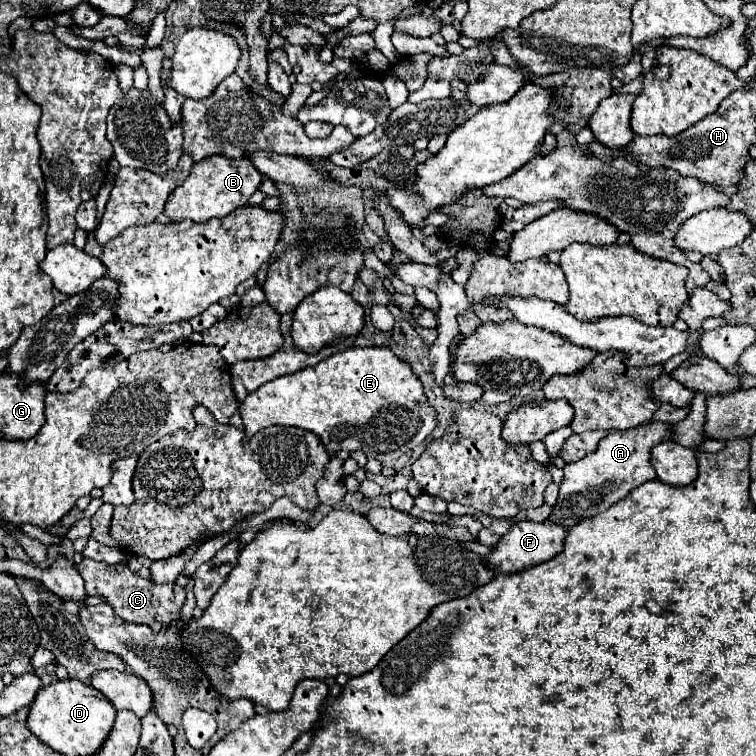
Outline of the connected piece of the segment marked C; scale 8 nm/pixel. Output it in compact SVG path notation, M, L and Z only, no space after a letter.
M84 558L80 564L76 564L78 574L84 578L86 582L86 592L92 594L100 594L106 596L110 606L114 608L114 612L126 620L126 622L134 622L134 624L152 624L152 622L160 622L160 624L170 624L174 620L180 618L180 608L186 602L186 590L178 584L162 584L156 586L150 580L140 578L136 572L132 572L128 566L108 566L104 562L96 562L90 558Z

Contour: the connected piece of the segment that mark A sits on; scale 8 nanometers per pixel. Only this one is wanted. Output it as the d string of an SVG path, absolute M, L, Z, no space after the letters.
M648 422L640 424L632 430L624 432L608 432L596 452L584 456L578 462L570 462L564 468L564 482L560 484L560 498L556 506L552 508L550 522L558 522L564 528L572 528L578 524L578 520L592 518L610 506L614 506L618 500L628 496L636 486L654 480L654 466L650 464L650 450L660 444L672 440L670 424L666 422Z

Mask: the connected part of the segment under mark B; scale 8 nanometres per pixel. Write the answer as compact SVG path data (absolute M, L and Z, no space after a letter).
M210 156L208 160L200 160L192 166L192 172L184 180L182 186L178 186L166 202L164 214L172 218L172 222L178 220L194 220L194 222L208 222L210 218L224 218L232 210L244 206L248 198L256 192L258 184L262 182L260 172L252 166L248 158L232 160L228 156Z

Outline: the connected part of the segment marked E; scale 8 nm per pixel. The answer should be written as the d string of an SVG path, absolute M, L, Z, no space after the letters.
M346 348L344 352L338 352L320 364L312 368L304 368L300 372L278 376L276 380L266 382L256 392L250 392L240 402L240 416L244 422L246 440L250 440L258 430L268 426L294 426L312 430L320 440L324 440L324 446L328 452L354 452L362 450L366 458L376 458L380 462L392 462L398 460L402 454L410 452L414 446L422 444L426 436L436 426L436 412L428 404L420 380L414 376L410 364L402 362L392 354L390 348Z

